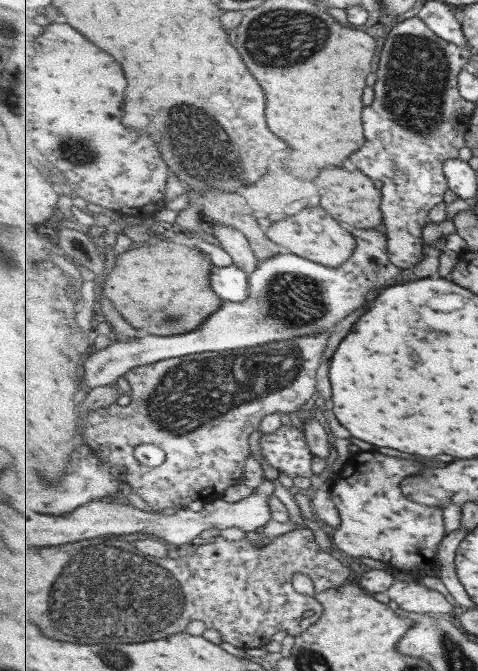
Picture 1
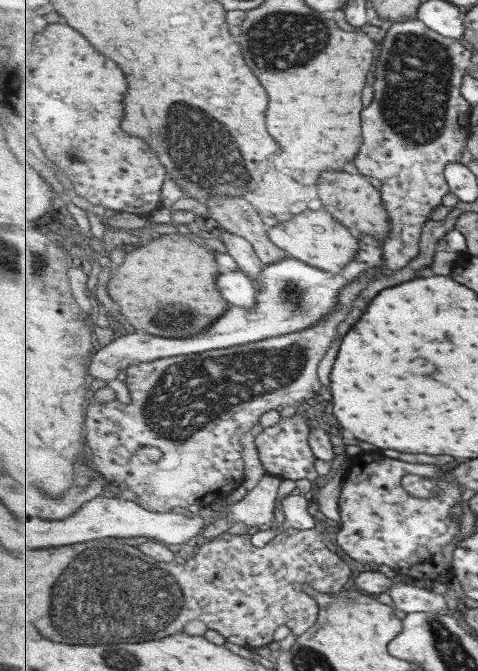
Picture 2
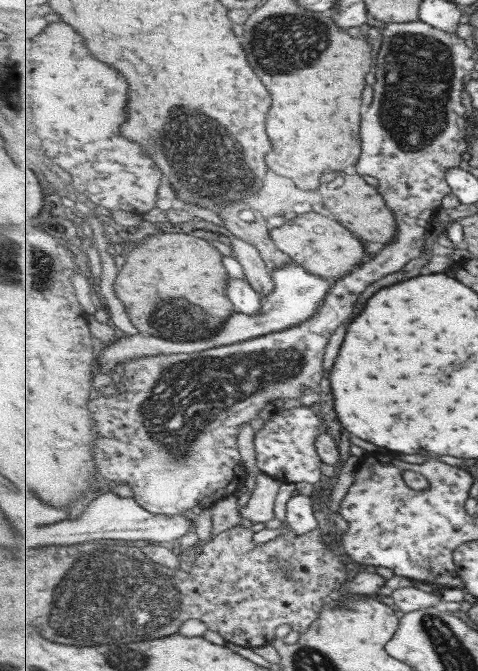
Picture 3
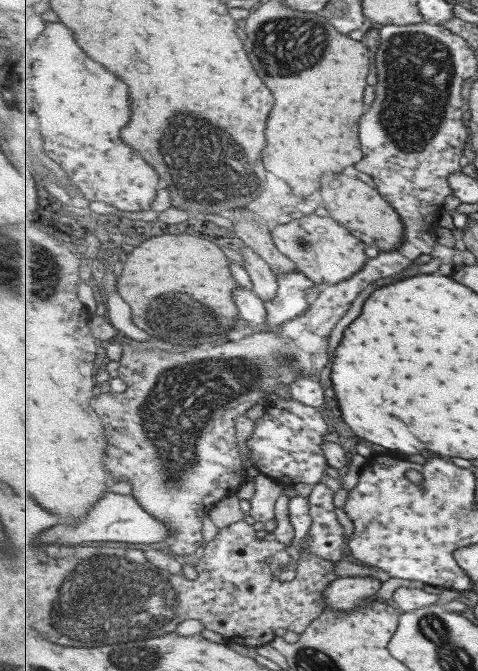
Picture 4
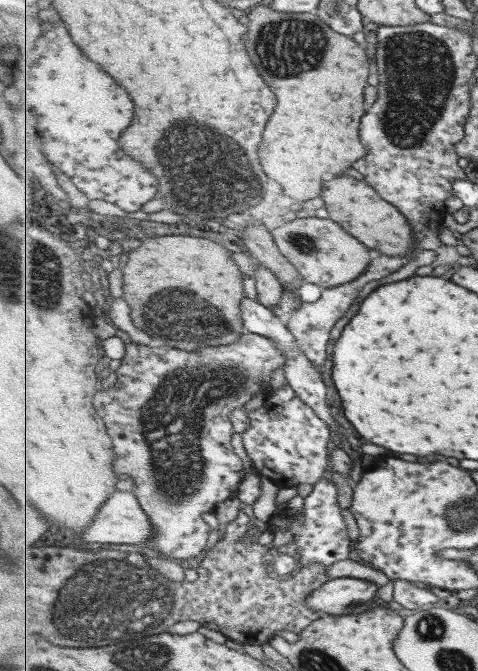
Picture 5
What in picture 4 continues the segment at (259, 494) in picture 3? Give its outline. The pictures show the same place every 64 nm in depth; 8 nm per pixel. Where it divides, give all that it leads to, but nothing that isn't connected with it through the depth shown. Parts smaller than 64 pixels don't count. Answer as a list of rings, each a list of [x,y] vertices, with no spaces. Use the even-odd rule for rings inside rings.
[[[259,473],[255,478],[255,496],[250,501],[250,516],[257,522],[269,522],[275,518],[275,506],[281,496],[281,487],[276,479]]]

